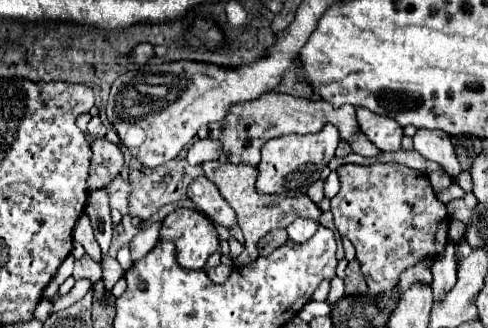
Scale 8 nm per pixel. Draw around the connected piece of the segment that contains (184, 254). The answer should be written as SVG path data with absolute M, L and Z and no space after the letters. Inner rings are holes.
M176 209L162 221L160 239L176 245L176 259L184 269L204 269L206 259L220 247L212 221L194 209Z

